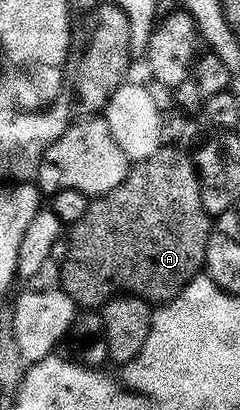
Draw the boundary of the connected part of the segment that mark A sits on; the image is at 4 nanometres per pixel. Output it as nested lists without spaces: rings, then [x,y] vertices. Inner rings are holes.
[[[164,148],[151,159],[132,165],[127,179],[113,192],[94,199],[85,218],[70,227],[66,239],[67,259],[61,262],[61,288],[75,301],[76,307],[102,308],[120,296],[166,304],[173,301],[193,279],[200,277],[207,264],[207,245],[211,242],[213,218],[203,207],[199,171],[192,155],[182,152],[179,148]]]

